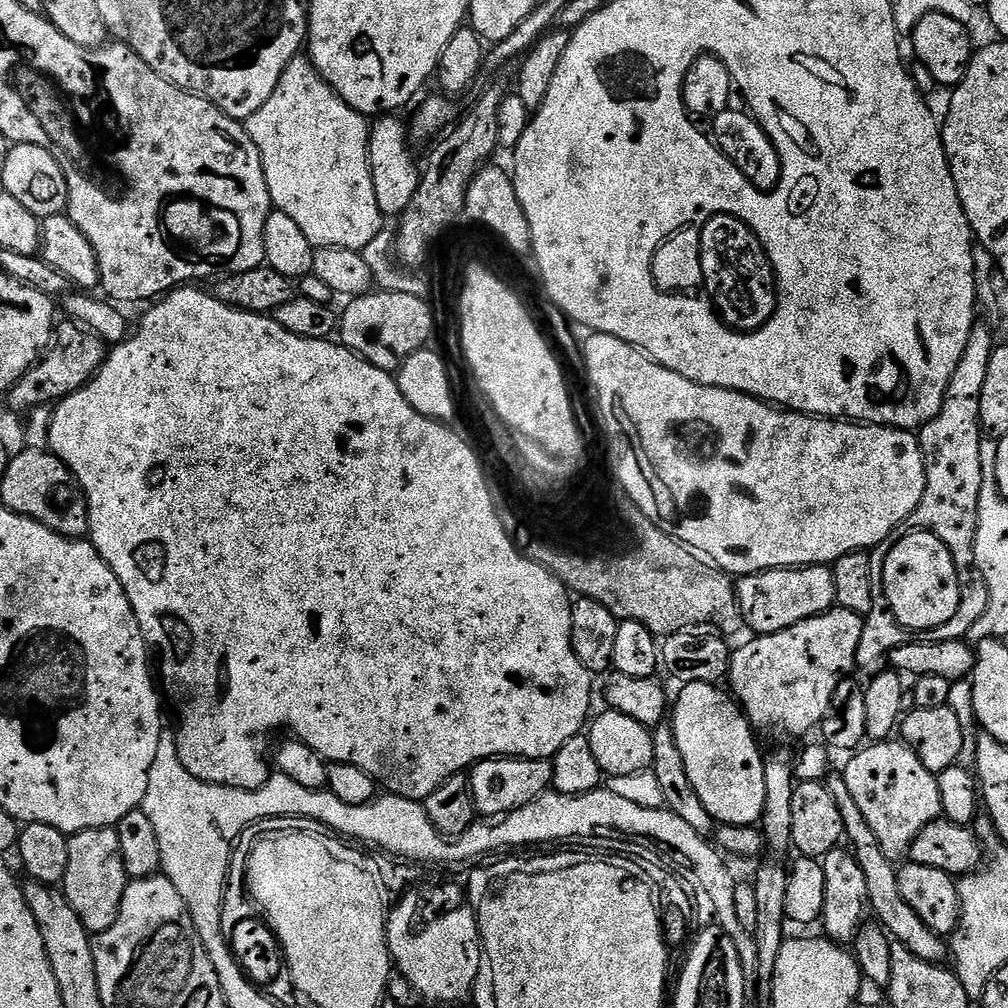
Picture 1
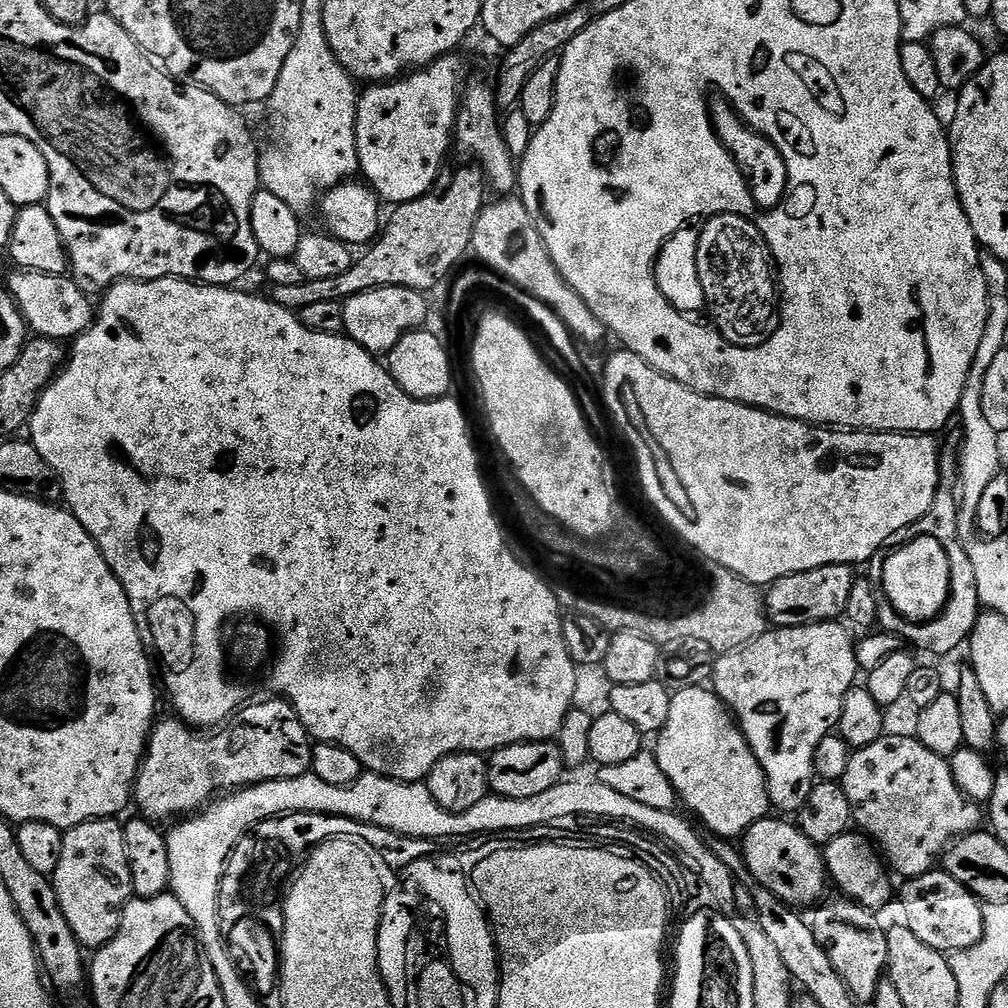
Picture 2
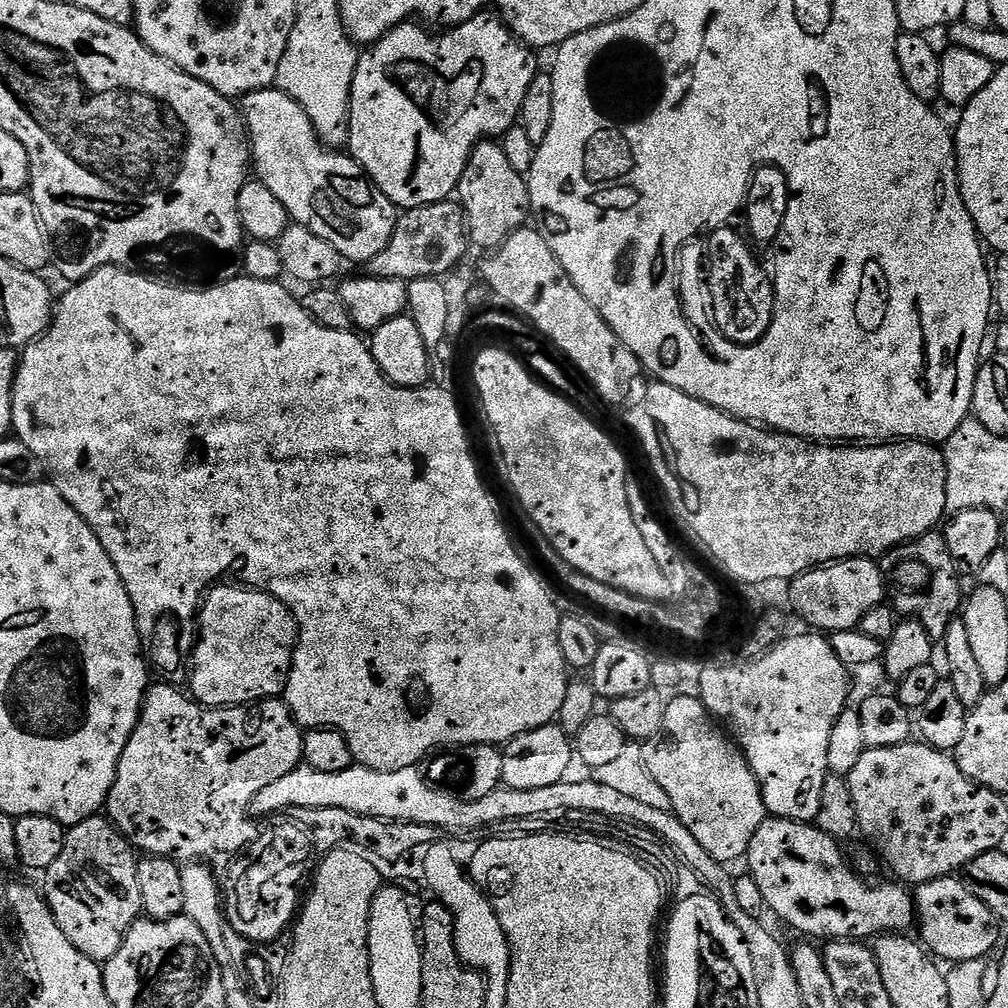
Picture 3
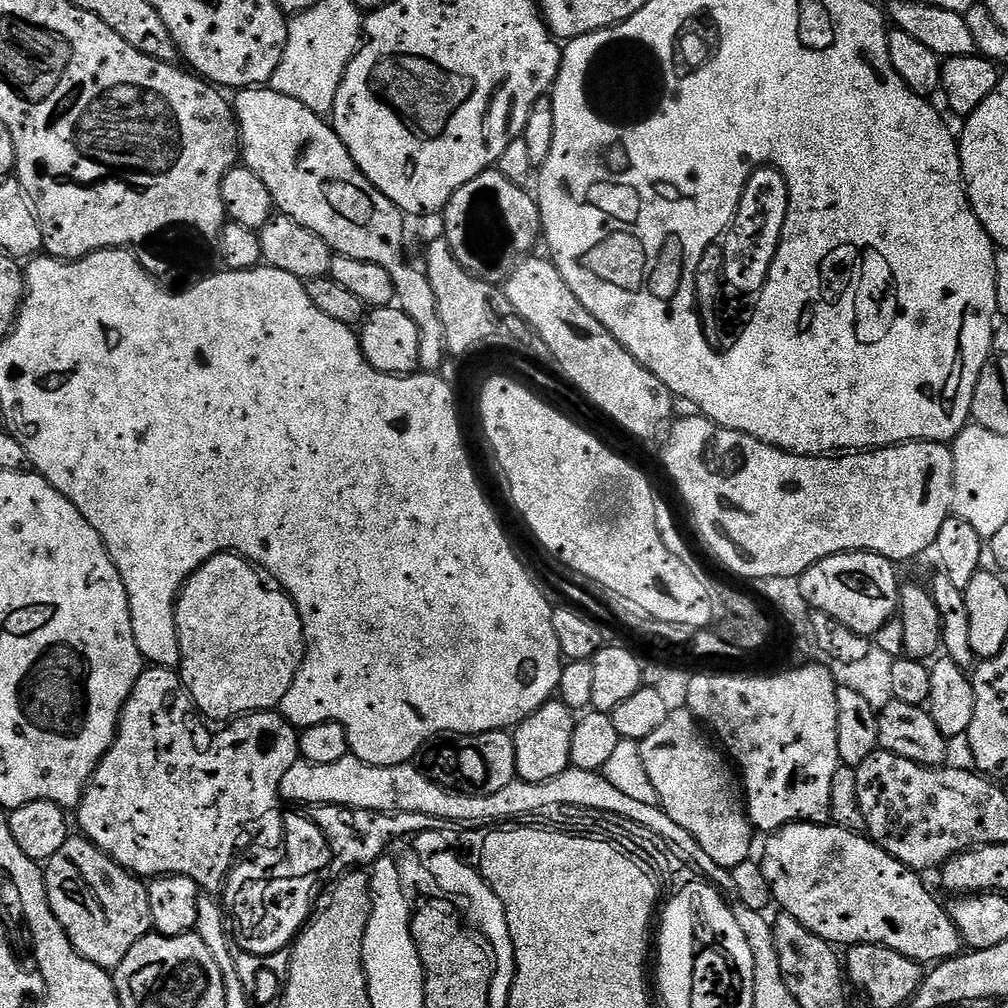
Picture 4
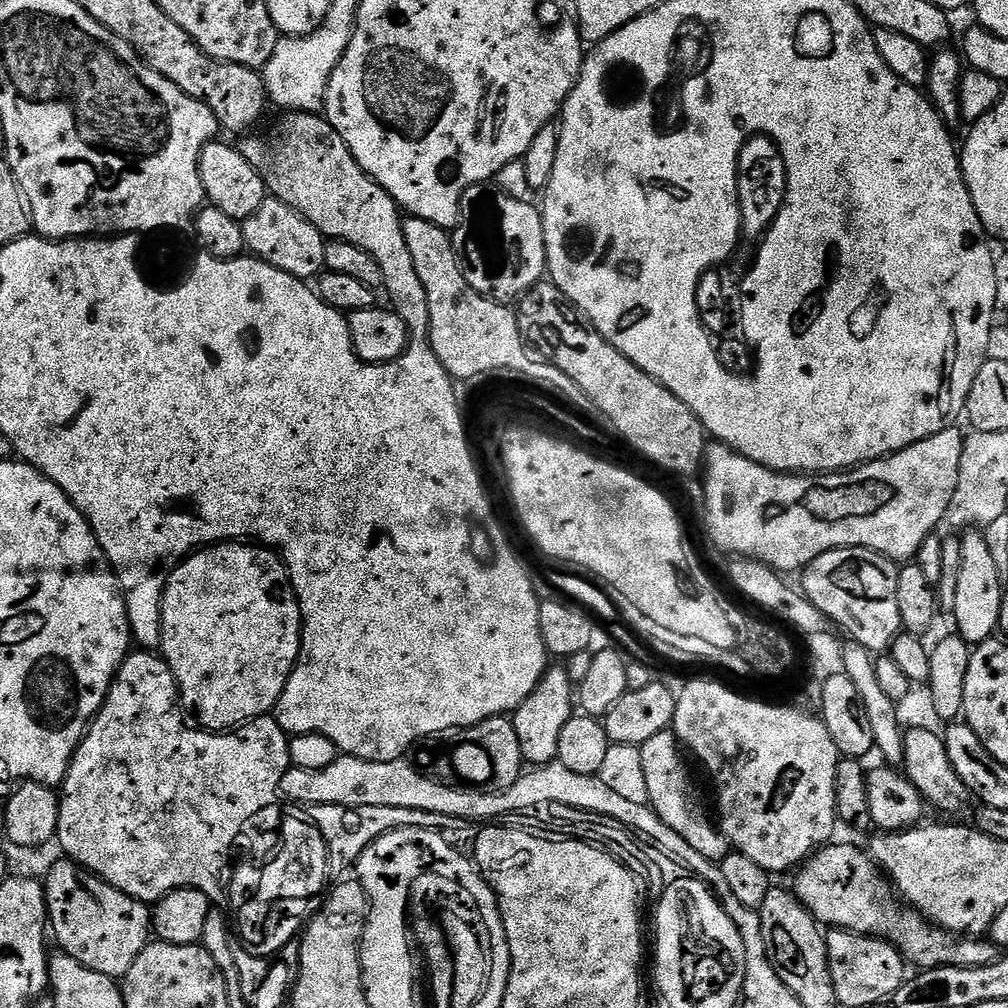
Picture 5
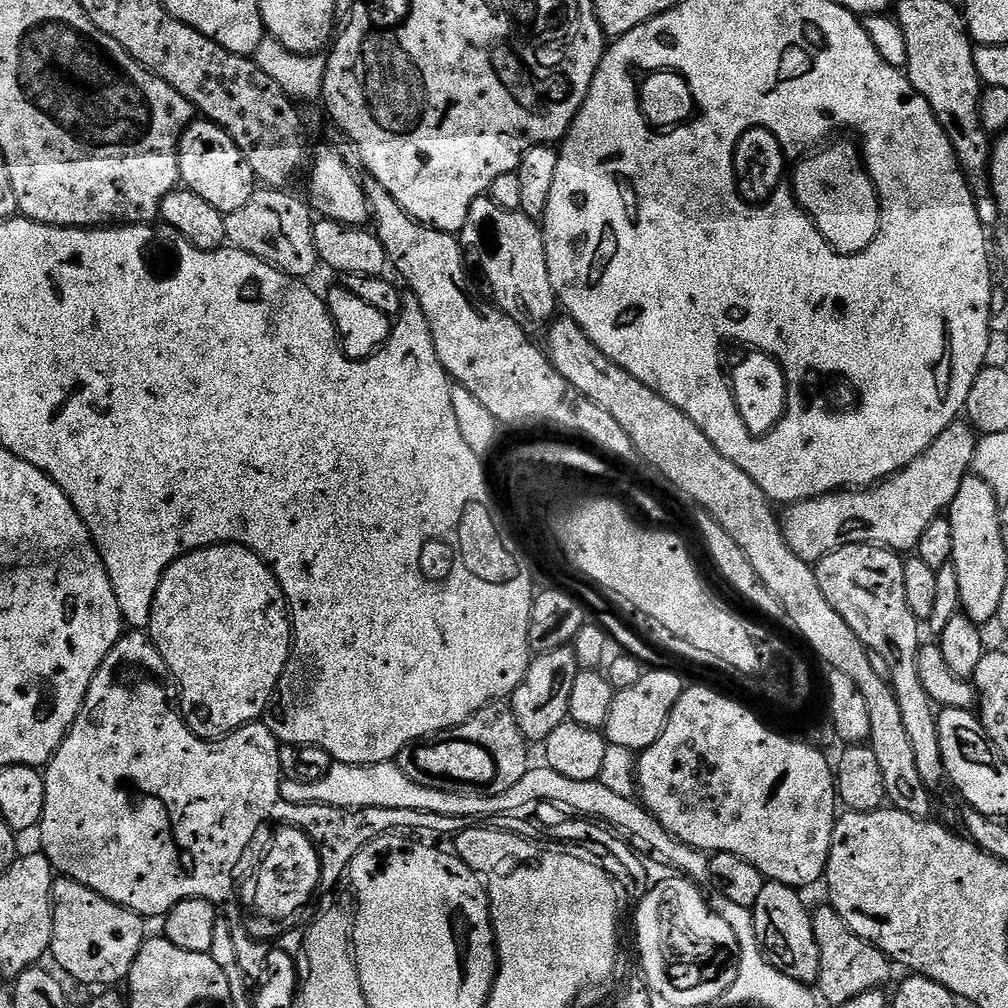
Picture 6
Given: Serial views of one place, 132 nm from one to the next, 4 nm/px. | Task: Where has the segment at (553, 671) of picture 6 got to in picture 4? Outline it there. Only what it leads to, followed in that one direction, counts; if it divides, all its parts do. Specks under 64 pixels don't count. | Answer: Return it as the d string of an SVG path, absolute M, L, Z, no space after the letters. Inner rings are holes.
M559 698L544 704L530 718L516 725L512 741L516 755L516 775L526 784L545 784L568 771L570 758L570 738L574 738L577 717L573 709L567 708Z

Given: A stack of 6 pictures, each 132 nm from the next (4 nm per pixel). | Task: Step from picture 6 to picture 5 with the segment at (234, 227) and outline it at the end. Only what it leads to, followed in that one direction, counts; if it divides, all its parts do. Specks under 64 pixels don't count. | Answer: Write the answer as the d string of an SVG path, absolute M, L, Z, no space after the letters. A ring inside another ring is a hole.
M266 198L250 218L242 221L244 225L244 247L255 259L266 262L278 270L305 282L319 277L325 271L326 237L316 229L298 210L286 202Z

